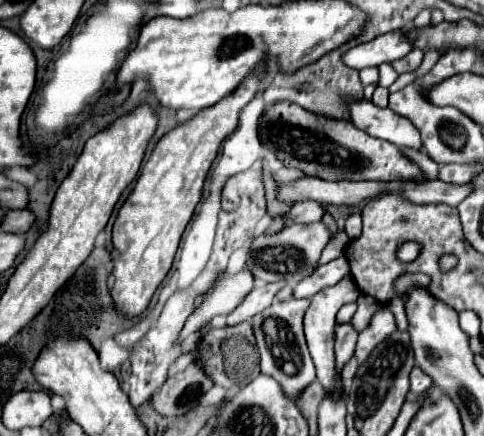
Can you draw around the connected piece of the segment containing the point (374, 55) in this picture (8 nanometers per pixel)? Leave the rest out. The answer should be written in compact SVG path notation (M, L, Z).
M393 30L393 32L377 36L371 42L357 44L343 56L343 62L357 70L367 68L367 66L381 66L383 62L395 62L407 56L413 48L415 46L413 42L409 42L409 38L405 38L405 32Z

